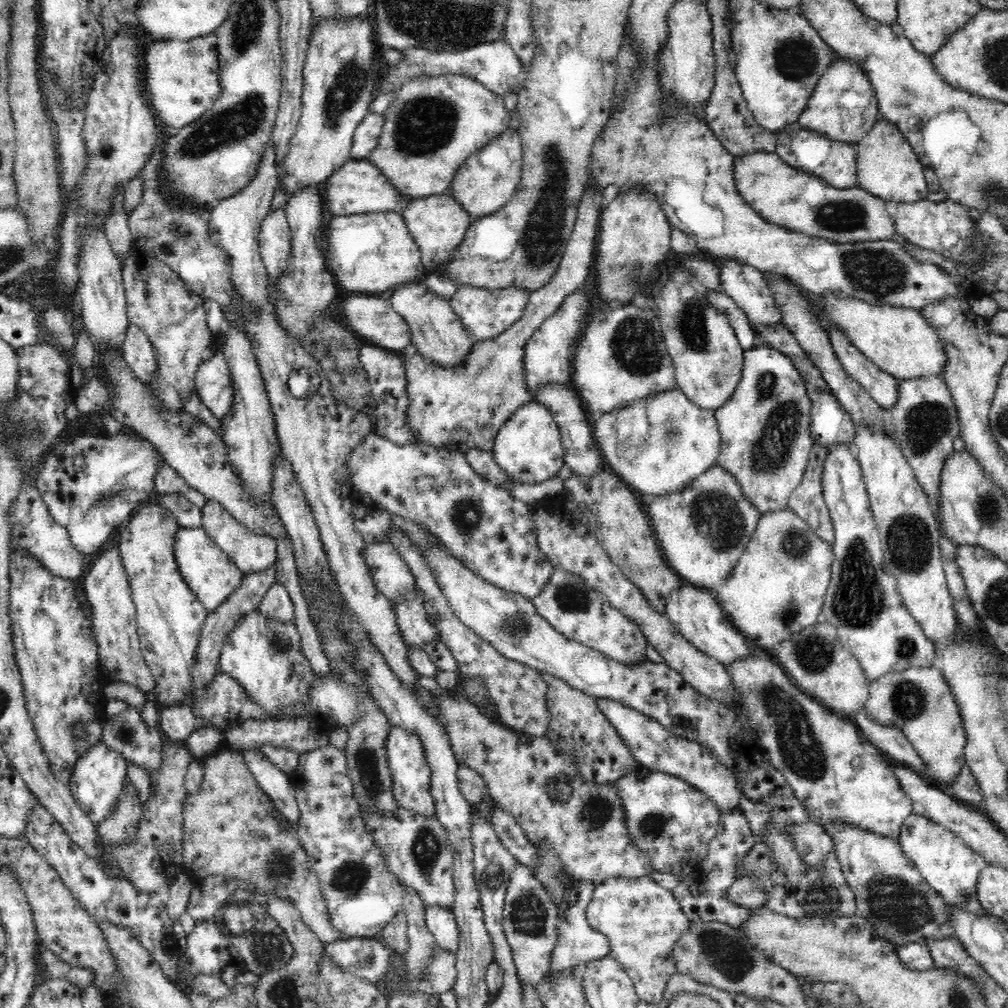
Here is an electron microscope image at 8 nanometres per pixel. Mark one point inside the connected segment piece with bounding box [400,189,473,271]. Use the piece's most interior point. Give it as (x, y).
(438, 223)

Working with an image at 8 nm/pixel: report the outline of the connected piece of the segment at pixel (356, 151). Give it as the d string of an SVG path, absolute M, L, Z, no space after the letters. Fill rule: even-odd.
M369 111L354 132L351 160L366 159L376 148L382 132L384 132L384 114Z

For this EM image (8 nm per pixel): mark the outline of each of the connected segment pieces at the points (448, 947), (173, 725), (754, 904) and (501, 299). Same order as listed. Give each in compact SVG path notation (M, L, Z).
M440 906L426 907L426 925L440 949L456 954L459 950L460 930L453 910Z
M181 704L160 709L160 730L166 740L186 745L187 748L187 738L202 726L202 722L196 720L196 715L191 710L192 707Z
M737 874L737 879L728 887L725 896L729 902L754 911L768 902L768 893L749 874Z
M461 284L457 285L456 292L449 301L471 338L474 341L483 341L502 334L509 326L512 326L522 316L529 296L530 292L520 287L485 289Z

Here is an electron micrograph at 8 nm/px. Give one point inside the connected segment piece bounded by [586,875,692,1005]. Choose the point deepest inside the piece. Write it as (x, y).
(642, 920)

